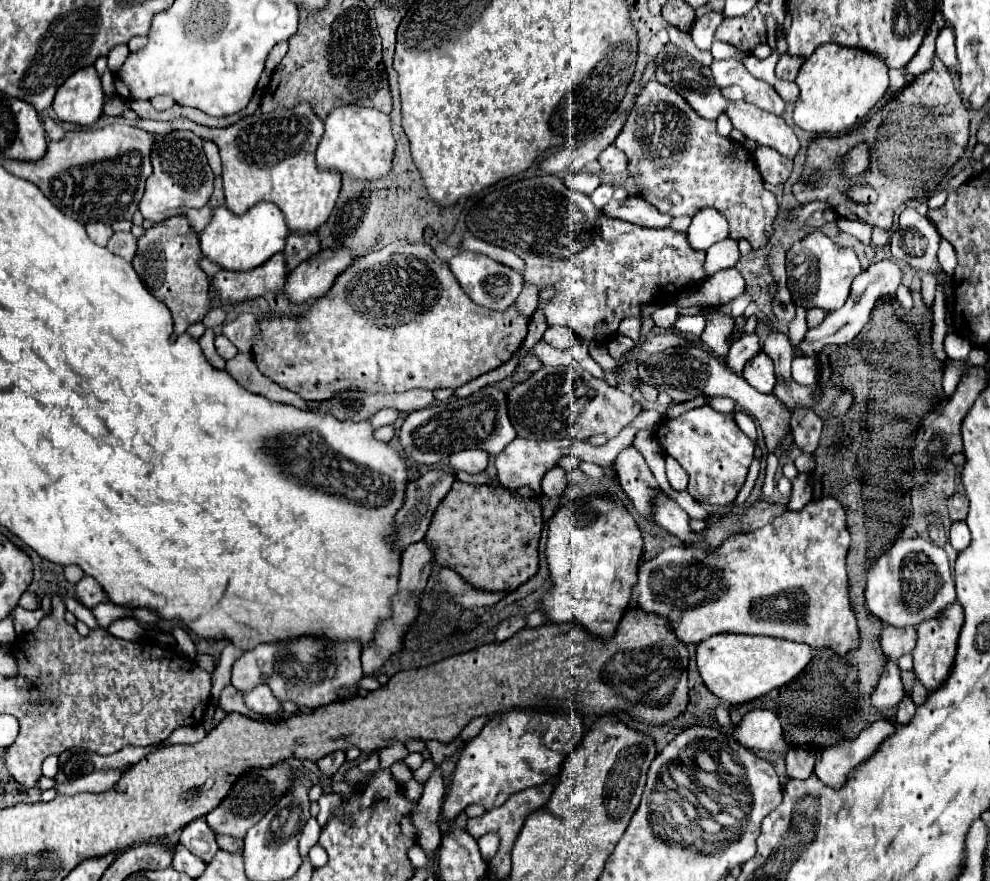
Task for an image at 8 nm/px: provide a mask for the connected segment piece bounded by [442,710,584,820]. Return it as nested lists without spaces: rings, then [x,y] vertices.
[[[508,710],[496,714],[492,720],[486,722],[482,732],[464,746],[458,766],[454,770],[452,784],[442,804],[442,818],[444,820],[456,818],[468,804],[480,804],[486,810],[492,810],[502,806],[516,792],[522,792],[532,786],[542,786],[546,780],[550,780],[562,770],[564,760],[576,750],[582,736],[584,736],[584,722],[578,712],[554,712],[554,714],[536,712],[536,722],[534,722],[534,714],[524,710]]]

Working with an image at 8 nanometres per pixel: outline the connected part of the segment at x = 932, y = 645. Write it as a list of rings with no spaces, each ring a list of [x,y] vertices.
[[[956,600],[956,602],[948,604],[940,612],[940,616],[928,618],[928,620],[918,624],[918,642],[916,642],[916,648],[912,650],[912,656],[914,656],[914,674],[926,686],[928,692],[932,692],[938,686],[942,686],[946,676],[950,674],[950,666],[954,662],[954,656],[956,656],[958,634],[960,634],[960,628],[962,628],[962,616],[964,616],[962,614],[962,606]]]

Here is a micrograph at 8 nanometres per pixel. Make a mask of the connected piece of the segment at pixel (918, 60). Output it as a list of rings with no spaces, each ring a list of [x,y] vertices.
[[[936,12],[934,20],[932,20],[932,26],[928,28],[920,50],[918,50],[916,56],[906,64],[906,74],[910,74],[910,76],[920,76],[920,74],[928,72],[928,70],[932,68],[932,60],[934,60],[934,42],[936,42],[938,32],[940,32],[944,26],[946,26],[946,22],[944,22],[942,14]]]

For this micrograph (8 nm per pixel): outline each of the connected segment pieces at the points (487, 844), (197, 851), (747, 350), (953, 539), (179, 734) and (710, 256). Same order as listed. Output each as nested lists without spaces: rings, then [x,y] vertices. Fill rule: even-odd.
[[[488,833],[486,836],[482,836],[482,838],[478,840],[478,844],[480,844],[480,852],[482,852],[482,858],[484,858],[484,860],[492,860],[494,854],[498,851],[499,843],[499,837],[496,833]]]
[[[204,818],[194,820],[180,832],[180,844],[186,846],[194,856],[198,856],[202,862],[210,864],[212,858],[218,852],[218,844],[214,840],[214,832],[206,824]]]
[[[746,334],[742,336],[738,342],[732,344],[724,364],[730,372],[736,372],[736,374],[742,374],[742,368],[744,364],[756,356],[756,352],[760,352],[760,342],[758,342],[758,336],[756,334]]]
[[[966,522],[952,524],[952,528],[950,528],[950,544],[952,544],[952,548],[956,552],[962,552],[964,548],[968,548],[968,544],[970,544],[970,532],[968,532]]]
[[[186,726],[186,728],[180,728],[180,730],[172,732],[172,736],[164,744],[166,746],[168,744],[196,744],[204,736],[206,736],[204,726]]]
[[[722,240],[718,242],[716,246],[712,246],[708,252],[706,252],[706,272],[708,276],[712,276],[714,272],[718,270],[724,270],[724,268],[732,268],[736,262],[740,260],[740,252],[738,252],[738,244],[734,240]]]

